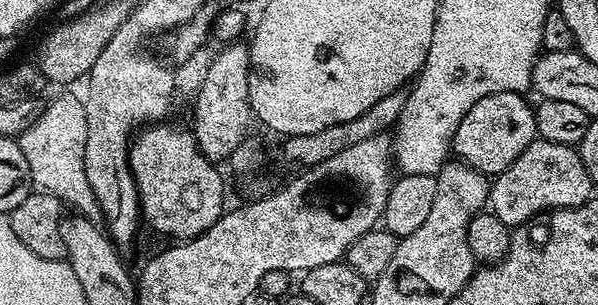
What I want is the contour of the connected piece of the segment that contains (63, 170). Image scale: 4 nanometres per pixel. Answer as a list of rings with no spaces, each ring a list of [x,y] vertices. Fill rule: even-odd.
[[[73,94],[57,97],[38,118],[30,123],[18,137],[18,144],[27,159],[30,179],[42,190],[52,193],[58,200],[77,206],[77,211],[91,224],[102,225],[104,212],[87,181],[85,168],[87,140],[84,101]]]

